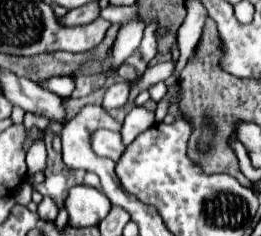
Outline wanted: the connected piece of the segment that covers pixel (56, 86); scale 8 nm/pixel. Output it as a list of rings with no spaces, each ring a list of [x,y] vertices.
[[[56,76],[56,78],[48,78],[48,82],[36,82],[38,86],[44,86],[46,90],[56,92],[62,98],[68,98],[72,88],[74,88],[74,80],[68,76]]]

